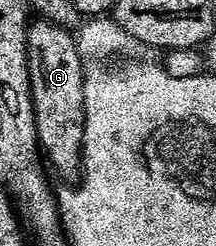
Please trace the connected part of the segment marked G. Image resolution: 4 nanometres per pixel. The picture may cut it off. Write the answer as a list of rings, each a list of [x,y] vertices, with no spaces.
[[[32,20],[27,27],[27,74],[40,150],[59,168],[61,176],[78,178],[85,135],[85,58],[79,53],[76,34],[48,21]]]

